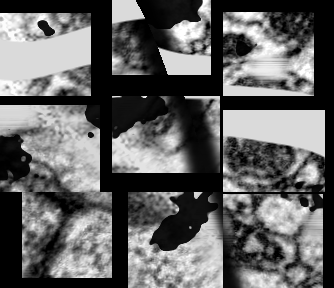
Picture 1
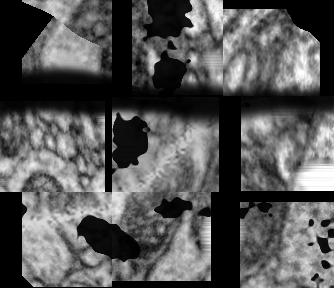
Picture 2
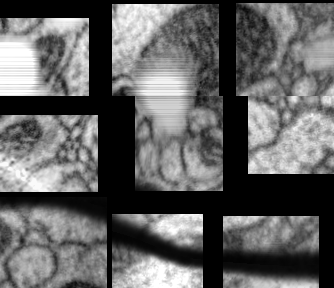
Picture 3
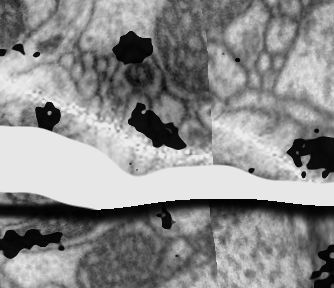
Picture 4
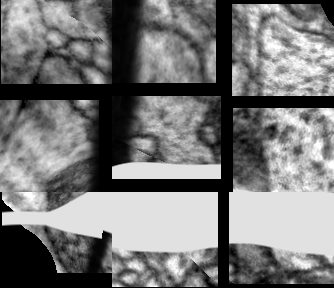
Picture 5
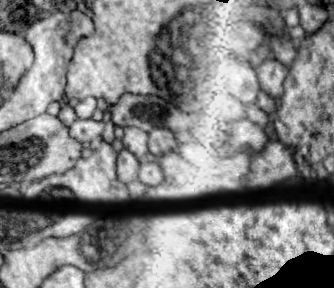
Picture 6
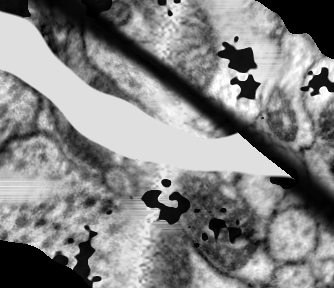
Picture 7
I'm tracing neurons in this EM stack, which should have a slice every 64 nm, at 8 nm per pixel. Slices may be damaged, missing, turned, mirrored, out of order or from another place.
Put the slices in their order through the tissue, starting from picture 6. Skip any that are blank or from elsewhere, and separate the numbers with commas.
6, 5, 4, 1, 2, 7, 3

